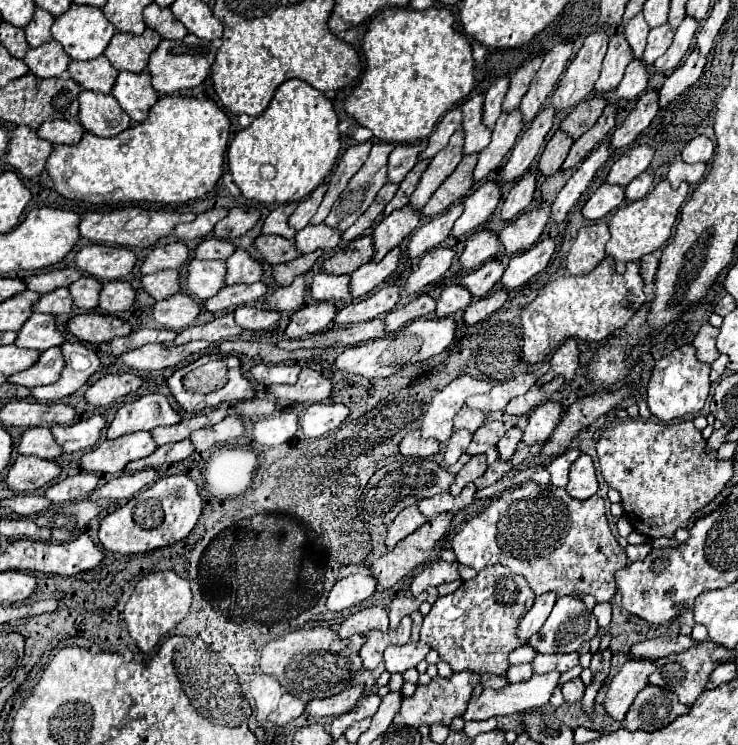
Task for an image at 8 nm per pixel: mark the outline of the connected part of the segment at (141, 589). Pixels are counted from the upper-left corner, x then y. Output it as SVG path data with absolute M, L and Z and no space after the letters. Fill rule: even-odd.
M172 570L170 572L152 572L152 574L144 576L136 584L136 588L126 604L126 610L124 610L124 620L128 624L128 632L136 640L138 648L146 654L152 652L154 646L158 644L158 640L188 614L190 602L192 602L190 584L188 584L188 580L180 578L176 572L172 572Z

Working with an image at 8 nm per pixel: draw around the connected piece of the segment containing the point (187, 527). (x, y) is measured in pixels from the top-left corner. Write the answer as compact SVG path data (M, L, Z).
M184 474L164 476L150 488L138 492L122 508L108 514L100 522L98 538L100 544L110 552L142 554L184 540L196 526L200 514L202 514L202 496L198 494L196 482Z

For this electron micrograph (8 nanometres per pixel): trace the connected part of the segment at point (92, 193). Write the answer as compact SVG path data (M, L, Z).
M164 96L150 108L148 118L144 122L126 128L122 134L118 134L114 138L100 138L100 136L94 136L90 132L84 132L82 140L74 146L54 146L54 150L50 154L50 160L46 162L46 172L54 182L54 190L68 200L82 200L82 202L90 202L90 204L120 204L120 202L142 202L142 200L164 202L164 204L180 204L180 202L200 198L214 188L214 184L222 176L222 164L224 164L224 152L226 152L228 140L230 140L230 120L218 108L218 104L214 100L196 100L194 96L190 96L190 98L188 96Z

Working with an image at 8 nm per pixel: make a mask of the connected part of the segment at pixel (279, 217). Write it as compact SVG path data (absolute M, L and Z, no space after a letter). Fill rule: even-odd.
M280 204L276 210L272 210L268 214L268 218L264 220L264 228L262 232L264 234L278 234L278 236L284 236L284 238L294 238L296 230L288 226L288 216L296 210L296 204Z

